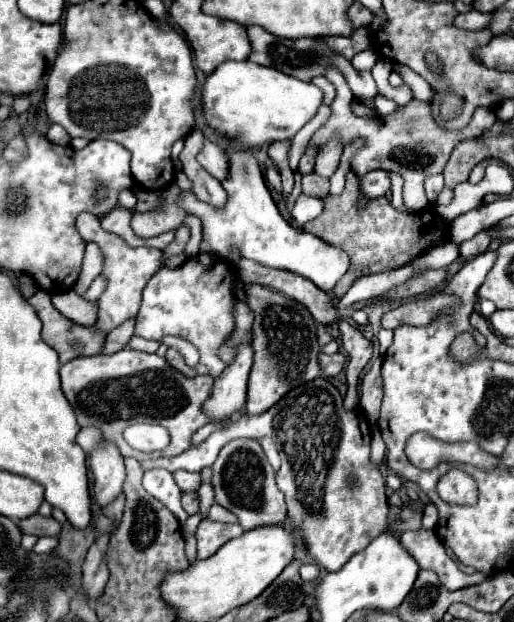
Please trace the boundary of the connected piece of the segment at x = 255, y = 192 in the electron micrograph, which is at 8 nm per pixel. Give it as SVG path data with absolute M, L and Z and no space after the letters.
M227 150L225 154L229 158L229 174L227 180L221 182L227 190L227 202L223 208L203 204L195 198L193 192L187 190L181 190L177 198L177 204L187 214L199 216L203 224L203 240L209 244L211 252L225 260L231 260L229 250L237 248L243 258L249 258L263 266L295 272L317 284L321 290L331 292L337 280L347 272L347 254L319 240L315 234L293 228L281 216L269 194L269 188L265 186L261 166L251 150Z

